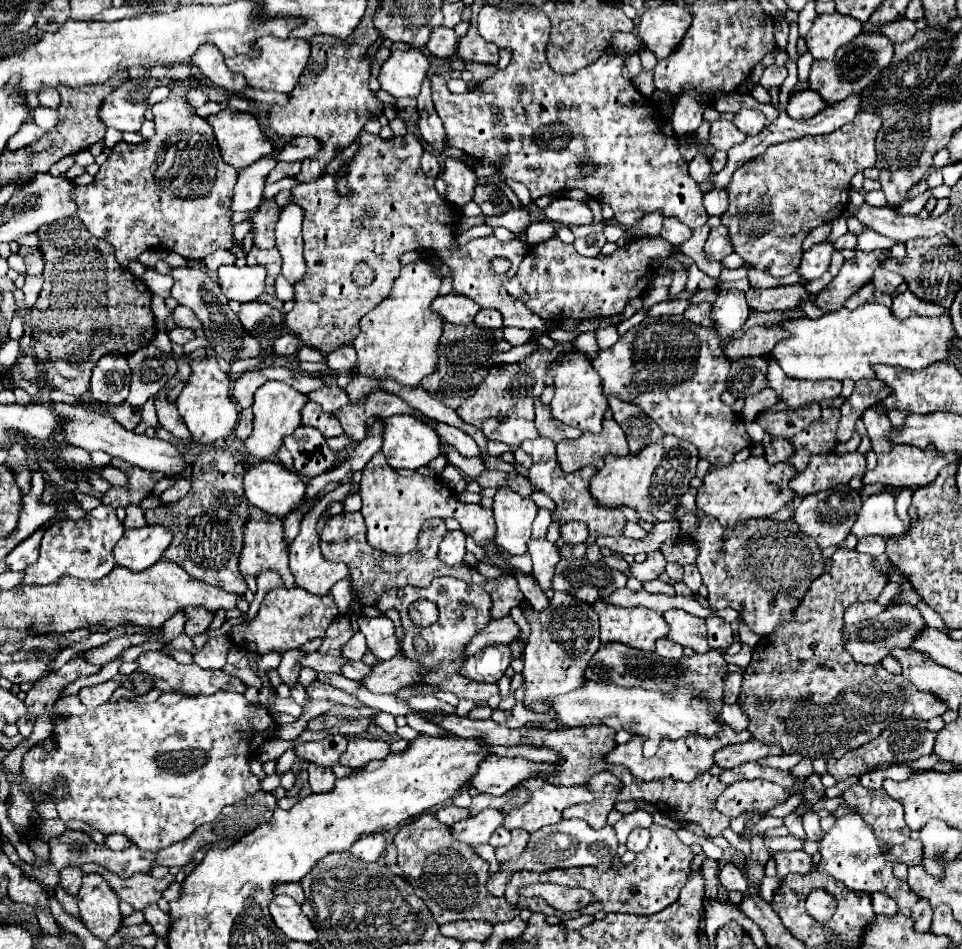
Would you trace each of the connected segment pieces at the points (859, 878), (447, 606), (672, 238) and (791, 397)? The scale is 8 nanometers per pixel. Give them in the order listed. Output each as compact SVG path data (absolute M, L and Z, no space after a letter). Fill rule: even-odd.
M846 814L846 816L840 816L834 822L832 830L822 838L820 854L822 858L818 862L818 868L834 876L836 880L844 882L850 890L868 892L868 894L884 892L900 906L900 910L910 910L918 902L918 896L914 896L910 886L894 878L892 866L894 862L904 862L908 866L922 864L924 858L919 840L910 839L894 846L878 844L878 840L874 840L874 832L870 832L870 826L858 814Z
M436 578L428 588L416 588L416 586L404 586L404 588L392 588L388 590L378 606L380 612L388 612L388 610L396 610L400 614L400 622L404 628L404 642L402 642L402 650L404 656L410 658L420 658L412 646L412 636L418 634L428 642L428 650L430 654L422 656L420 660L428 666L432 666L432 674L426 676L424 680L428 684L436 684L440 686L444 692L454 692L458 698L470 698L476 702L486 702L490 696L498 694L498 686L496 684L474 684L472 680L466 680L464 676L458 676L458 668L464 662L464 648L470 642L470 636L474 636L474 632L478 632L478 628L484 628L490 622L490 596L486 596L484 588L478 588L476 584L466 584L462 580L456 578ZM420 598L428 598L432 600L438 610L440 610L440 620L428 628L416 628L412 626L410 618L408 618L408 606Z
M676 218L676 220L664 220L660 236L666 238L670 244L680 246L680 244L684 244L692 236L692 233L693 231L690 228L686 228L686 224L682 224Z
M776 360L768 362L768 382L770 382L770 388L774 388L778 392L778 396L792 408L802 406L806 402L820 402L824 398L834 398L842 390L842 382L838 382L838 380L788 378Z

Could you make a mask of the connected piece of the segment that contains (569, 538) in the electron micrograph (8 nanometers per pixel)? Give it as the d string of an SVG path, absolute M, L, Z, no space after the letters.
M566 522L562 528L560 528L560 534L562 534L562 542L564 544L582 544L586 542L588 538L588 526L586 522Z

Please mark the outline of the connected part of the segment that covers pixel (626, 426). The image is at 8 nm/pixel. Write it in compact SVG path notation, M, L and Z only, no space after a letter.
M612 394L608 398L608 404L610 404L610 410L614 412L614 420L620 424L620 428L624 430L630 442L630 452L638 452L648 444L658 442L658 436L664 436L660 426L650 416L646 416L636 404L612 400L612 398L618 398L618 396Z

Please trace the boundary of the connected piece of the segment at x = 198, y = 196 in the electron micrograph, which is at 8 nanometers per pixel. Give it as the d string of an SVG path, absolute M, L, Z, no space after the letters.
M168 94L166 100L152 106L156 116L156 134L142 144L128 144L120 140L108 160L100 166L94 182L78 186L72 196L78 204L78 218L90 230L90 234L108 240L116 248L116 260L122 266L136 260L146 248L170 250L184 258L202 260L218 248L236 246L232 228L232 188L238 172L222 162L218 142L206 118L200 118L196 110L188 106L186 98Z

